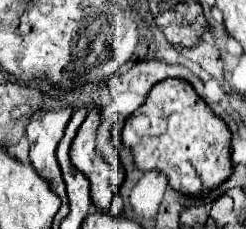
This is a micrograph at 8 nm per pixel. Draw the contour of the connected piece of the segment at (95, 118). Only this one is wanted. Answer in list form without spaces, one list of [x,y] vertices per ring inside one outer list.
[[[101,108],[89,110],[85,122],[81,124],[73,146],[71,162],[89,178],[90,198],[97,210],[109,210],[115,193],[118,192],[124,174],[113,174],[111,164],[97,152],[95,136],[101,124]]]

